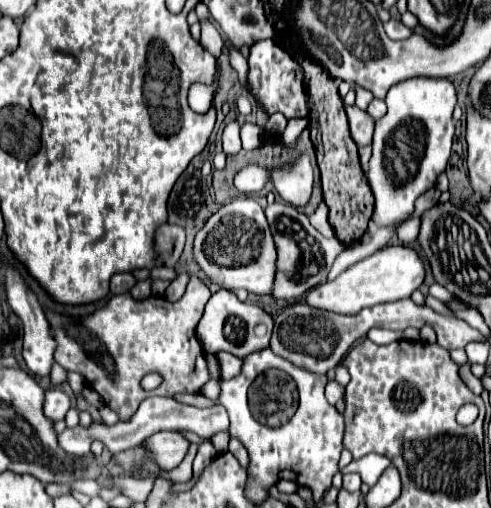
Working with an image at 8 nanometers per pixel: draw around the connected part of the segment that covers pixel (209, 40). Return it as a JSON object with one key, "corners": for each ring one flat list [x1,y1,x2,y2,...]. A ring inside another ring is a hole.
{"corners":[[201,19,201,45,215,57,221,55,221,49,223,49,223,39,215,27,213,21,207,21,207,19]]}

